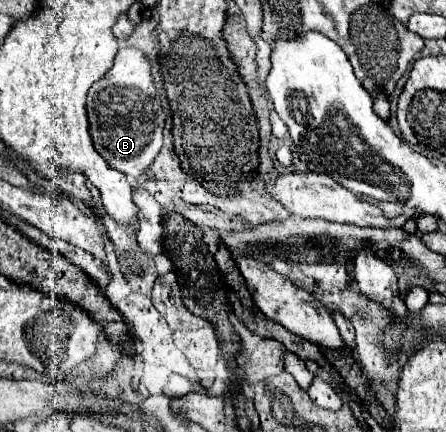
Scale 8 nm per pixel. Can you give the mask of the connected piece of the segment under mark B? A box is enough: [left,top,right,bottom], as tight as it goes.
[86,48,164,182]

